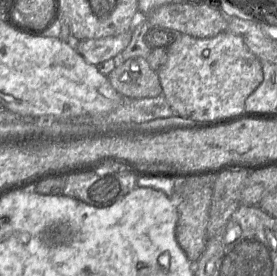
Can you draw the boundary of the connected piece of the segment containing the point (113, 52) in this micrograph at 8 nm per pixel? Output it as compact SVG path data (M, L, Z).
M132 29L117 36L81 40L76 50L89 64L98 65L120 54L131 38Z

